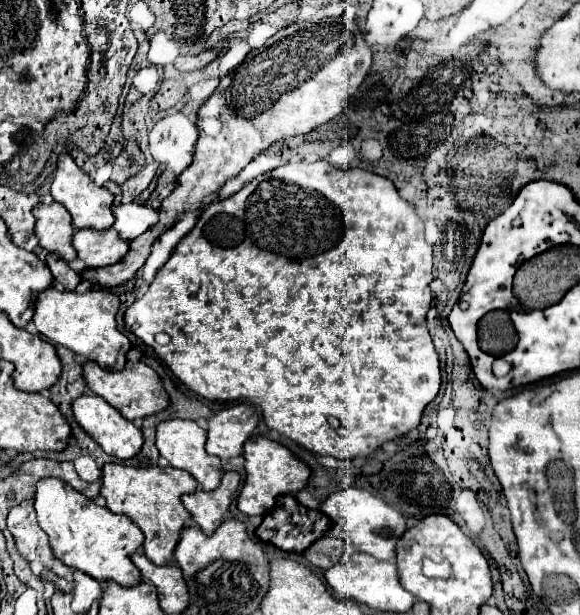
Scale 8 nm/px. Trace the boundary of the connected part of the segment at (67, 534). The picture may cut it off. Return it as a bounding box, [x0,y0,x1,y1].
[33,478,143,586]

